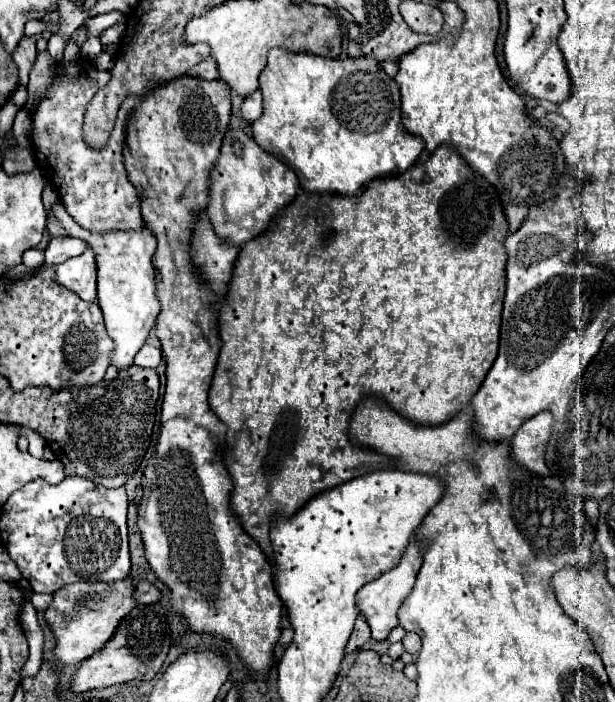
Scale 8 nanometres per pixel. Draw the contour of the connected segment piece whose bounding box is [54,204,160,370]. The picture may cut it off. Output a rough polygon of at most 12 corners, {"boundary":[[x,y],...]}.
{"boundary":[[54,216],[96,254],[98,306],[116,344],[132,366],[160,312],[156,238],[98,234]]}

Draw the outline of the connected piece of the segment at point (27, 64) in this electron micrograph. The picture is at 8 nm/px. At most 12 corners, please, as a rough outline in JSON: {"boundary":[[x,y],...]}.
{"boundary":[[24,36],[12,54],[20,84],[36,62],[36,36]]}

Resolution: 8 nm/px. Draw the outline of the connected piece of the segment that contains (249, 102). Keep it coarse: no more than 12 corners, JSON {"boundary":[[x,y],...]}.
{"boundary":[[260,90],[244,98],[242,116],[254,122],[262,116]]}

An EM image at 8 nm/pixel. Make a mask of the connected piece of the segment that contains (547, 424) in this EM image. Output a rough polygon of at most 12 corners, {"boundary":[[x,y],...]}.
{"boundary":[[550,412],[528,418],[510,440],[514,460],[534,474],[550,474],[544,448]]}

